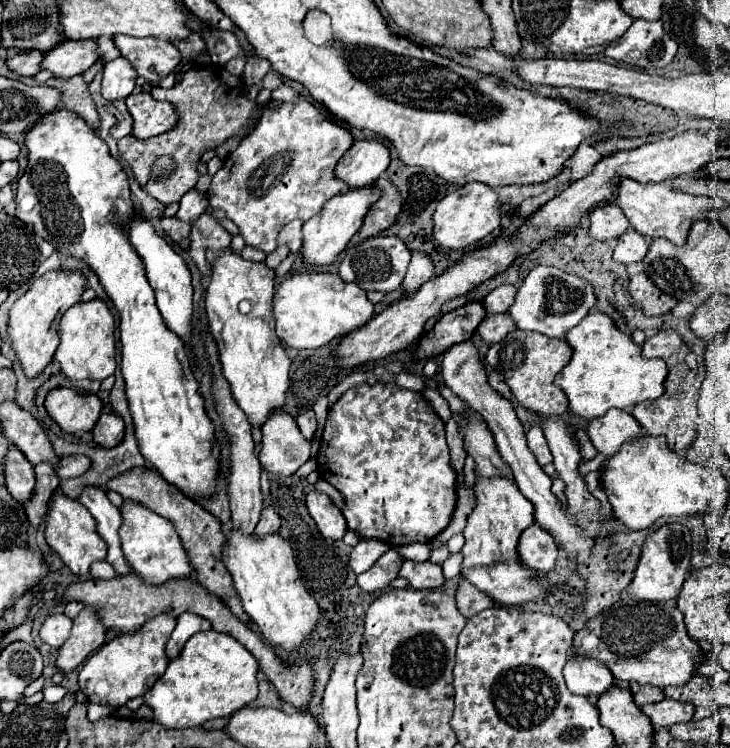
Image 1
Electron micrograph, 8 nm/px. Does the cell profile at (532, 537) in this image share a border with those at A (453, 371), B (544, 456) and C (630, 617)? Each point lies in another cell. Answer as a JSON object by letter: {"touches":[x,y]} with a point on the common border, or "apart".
{"A":{"touches":[550,533]},"B":"apart","C":"apart"}

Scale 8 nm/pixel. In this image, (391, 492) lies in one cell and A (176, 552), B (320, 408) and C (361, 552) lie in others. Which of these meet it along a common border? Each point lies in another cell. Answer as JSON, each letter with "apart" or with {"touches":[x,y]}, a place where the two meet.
{"A":"apart","B":{"touches":[325,421]},"C":{"touches":[378,539]}}

